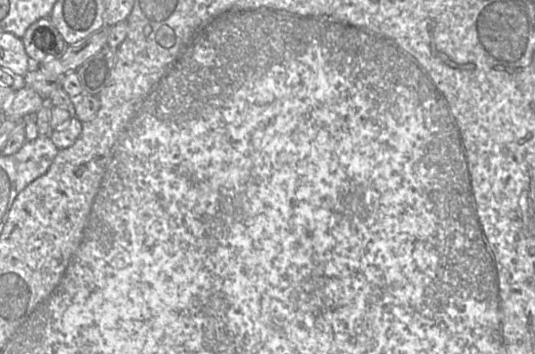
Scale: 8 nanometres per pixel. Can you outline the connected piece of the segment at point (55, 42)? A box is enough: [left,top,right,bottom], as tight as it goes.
[21,17,68,71]

